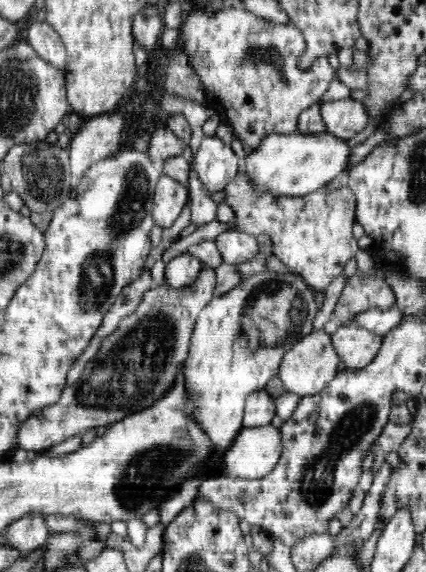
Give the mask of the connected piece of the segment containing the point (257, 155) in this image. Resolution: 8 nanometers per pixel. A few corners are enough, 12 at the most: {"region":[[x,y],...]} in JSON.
{"region":[[268,135],[244,159],[258,191],[303,197],[347,171],[353,142]]}

